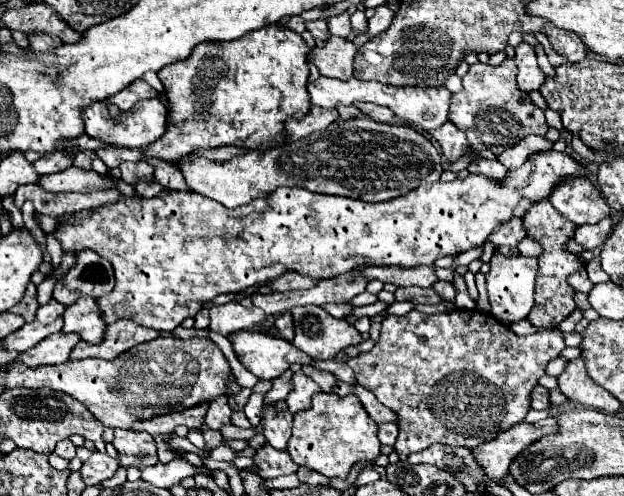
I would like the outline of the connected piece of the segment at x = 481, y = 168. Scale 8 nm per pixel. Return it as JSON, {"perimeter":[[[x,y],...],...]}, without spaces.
{"perimeter":[[[475,160],[467,170],[471,174],[483,174],[497,182],[503,182],[507,176],[507,168],[503,164],[499,164],[497,160]]]}

